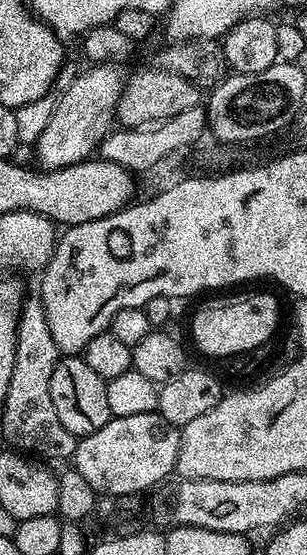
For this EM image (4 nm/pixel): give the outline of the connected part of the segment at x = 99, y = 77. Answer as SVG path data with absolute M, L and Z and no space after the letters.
M99 63L90 66L88 69L90 71L75 76L70 81L69 88L62 95L56 96L55 113L51 117L51 121L47 121L47 129L43 129L43 133L37 139L35 150L37 150L37 159L41 162L38 164L46 171L70 167L90 158L100 148L106 135L114 130L119 97L125 88L126 72L121 72L122 68L115 63Z

